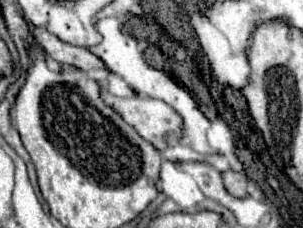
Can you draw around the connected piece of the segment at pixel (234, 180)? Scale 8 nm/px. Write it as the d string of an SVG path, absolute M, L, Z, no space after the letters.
M229 169L223 173L223 181L225 181L225 189L233 197L245 197L247 195L247 175L245 173L237 173L237 171Z

